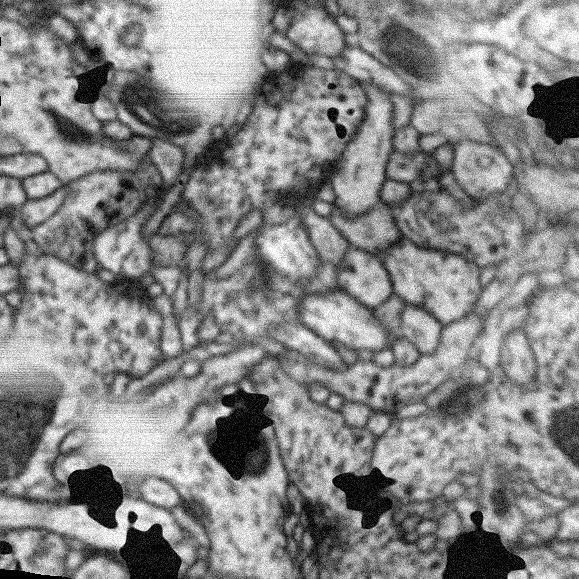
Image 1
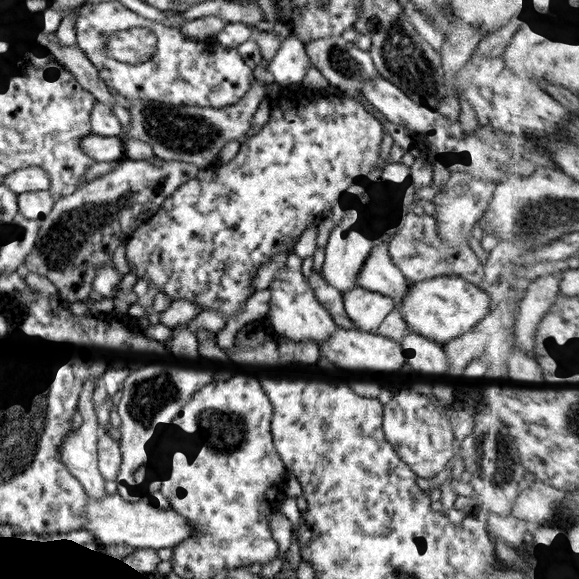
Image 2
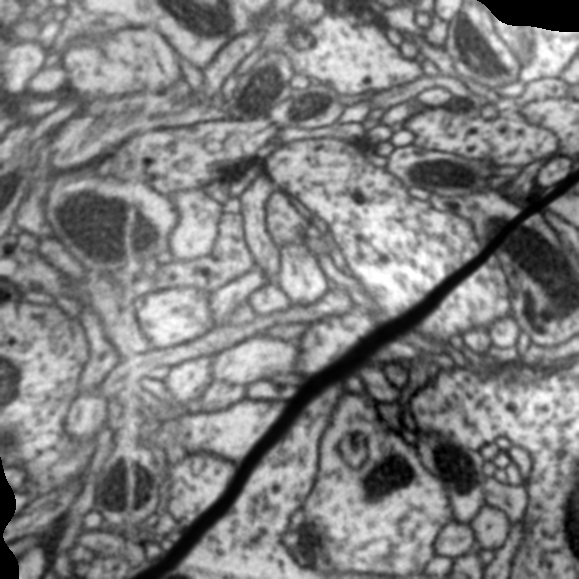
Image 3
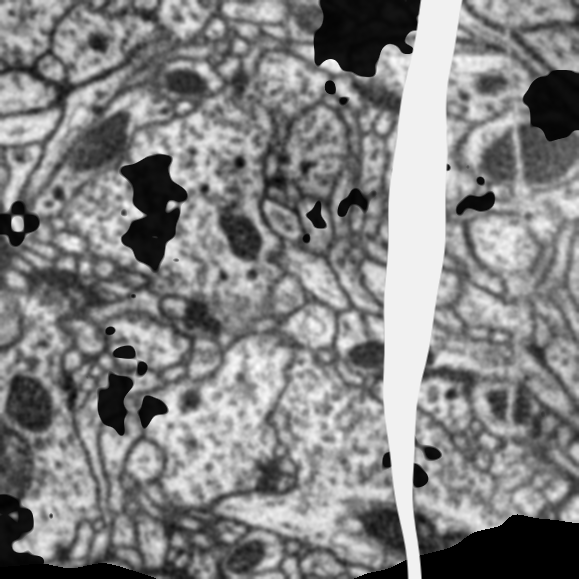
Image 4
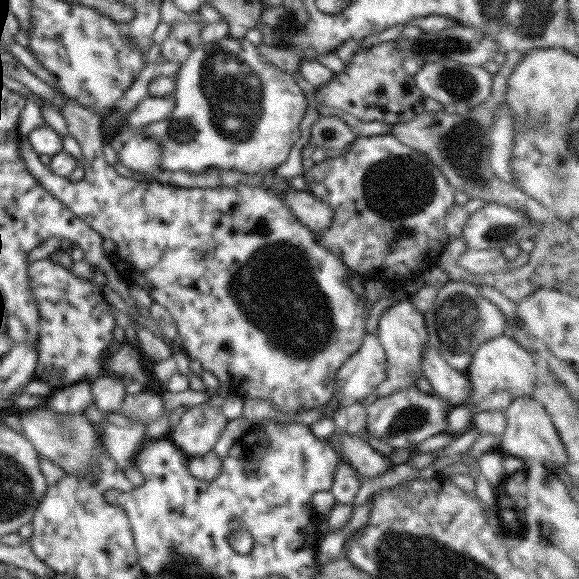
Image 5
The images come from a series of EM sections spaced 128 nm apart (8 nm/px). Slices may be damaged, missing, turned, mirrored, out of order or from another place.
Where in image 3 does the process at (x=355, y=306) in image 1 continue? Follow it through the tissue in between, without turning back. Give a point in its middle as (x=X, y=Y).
(x=251, y=360)

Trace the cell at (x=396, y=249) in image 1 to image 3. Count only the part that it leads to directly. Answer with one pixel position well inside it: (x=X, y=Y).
(x=172, y=317)

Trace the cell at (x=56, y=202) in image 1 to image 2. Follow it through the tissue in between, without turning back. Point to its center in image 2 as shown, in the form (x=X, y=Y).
(x=13, y=252)

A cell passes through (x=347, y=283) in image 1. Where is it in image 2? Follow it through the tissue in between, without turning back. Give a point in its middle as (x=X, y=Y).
(x=367, y=309)

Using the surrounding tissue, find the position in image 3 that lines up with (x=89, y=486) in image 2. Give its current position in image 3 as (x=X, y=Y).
(x=515, y=556)

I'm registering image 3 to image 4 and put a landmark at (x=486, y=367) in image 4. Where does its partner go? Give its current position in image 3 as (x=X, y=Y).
(x=158, y=450)

